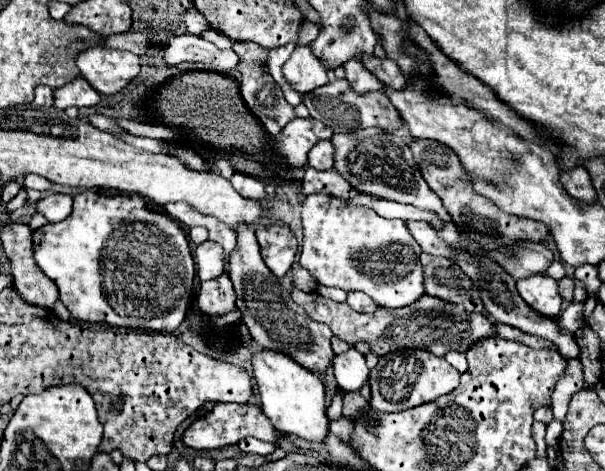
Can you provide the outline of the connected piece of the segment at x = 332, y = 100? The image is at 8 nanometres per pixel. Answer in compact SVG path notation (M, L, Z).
M345 78L319 86L315 88L315 92L307 92L307 96L303 96L303 104L309 108L311 118L327 124L329 128L333 128L333 132L355 132L359 128L369 126L377 126L383 130L397 130L403 124L397 108L391 104L391 100L385 96L383 90L359 96L359 92L355 92Z

